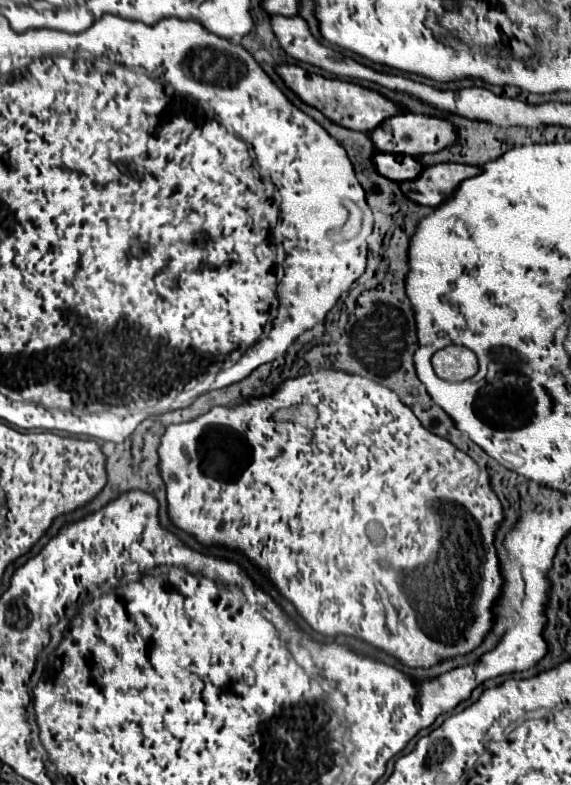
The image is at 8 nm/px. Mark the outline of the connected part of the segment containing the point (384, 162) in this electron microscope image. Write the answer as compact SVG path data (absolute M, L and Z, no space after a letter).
M376 152L372 156L372 162L376 166L376 172L392 182L414 180L414 176L422 172L420 164L416 164L416 158L412 156L388 156L384 152Z

